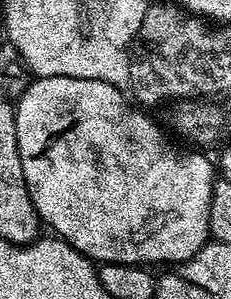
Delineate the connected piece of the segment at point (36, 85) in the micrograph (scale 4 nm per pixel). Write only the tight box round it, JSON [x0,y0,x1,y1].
[16,77,215,267]

